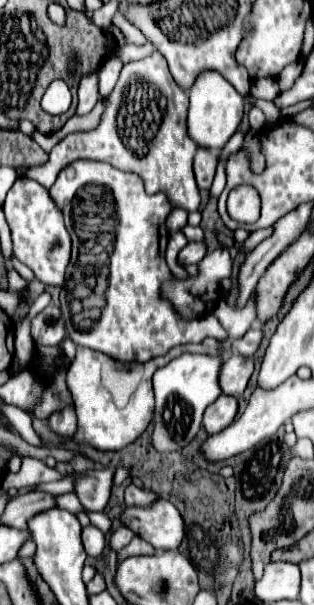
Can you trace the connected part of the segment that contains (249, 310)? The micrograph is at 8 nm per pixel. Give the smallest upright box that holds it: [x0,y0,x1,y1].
[213,296,255,340]

